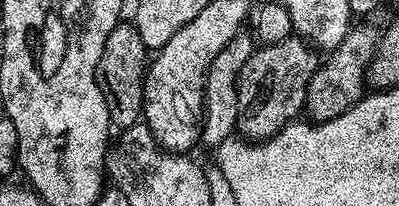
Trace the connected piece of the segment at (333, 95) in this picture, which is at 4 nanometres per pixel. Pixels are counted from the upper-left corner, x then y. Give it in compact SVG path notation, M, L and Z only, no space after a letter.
M356 24L347 32L343 42L326 54L325 60L309 79L305 113L312 122L337 119L337 115L349 111L363 98L368 84L368 65L375 57L380 34L380 30L371 25Z

